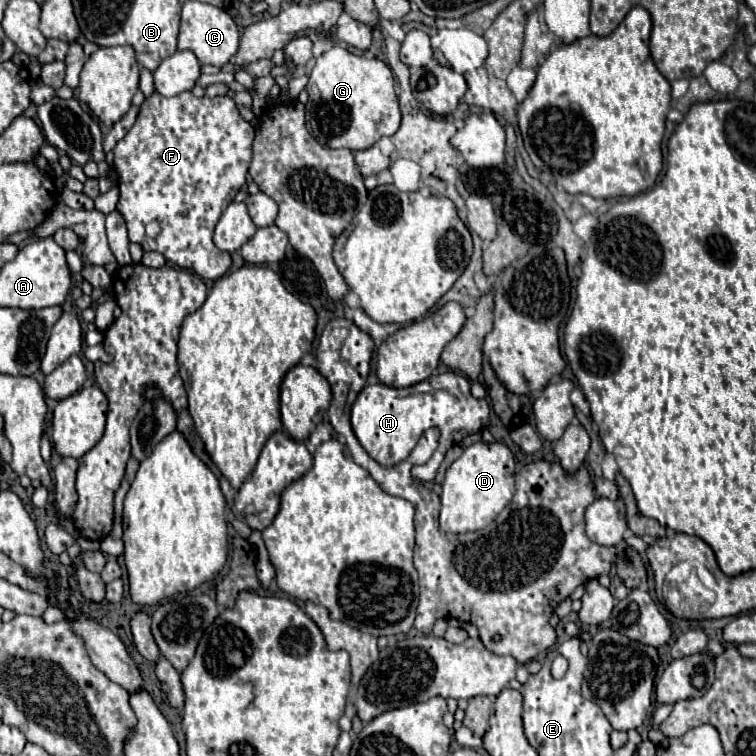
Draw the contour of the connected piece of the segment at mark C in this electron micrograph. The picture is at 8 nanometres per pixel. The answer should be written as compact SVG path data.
M186 1L182 7L182 21L180 21L180 35L178 35L178 49L192 51L202 65L224 67L238 51L238 27L232 17L214 5L200 3L200 1Z

